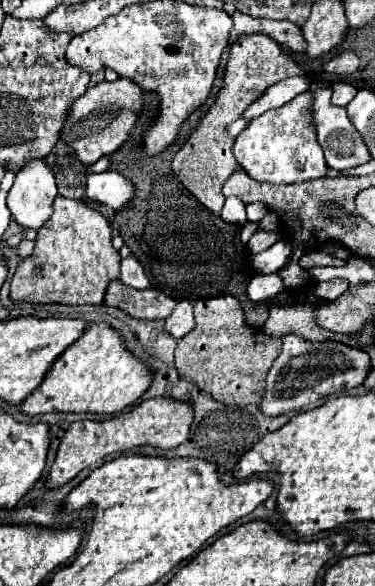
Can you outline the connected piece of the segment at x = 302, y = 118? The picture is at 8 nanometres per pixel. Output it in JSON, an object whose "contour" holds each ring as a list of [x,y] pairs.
{"contour":[[[303,92],[285,106],[269,110],[259,118],[253,118],[237,136],[233,146],[235,158],[245,172],[259,182],[271,184],[295,184],[305,180],[317,180],[327,176],[329,168],[323,158],[323,150],[315,138],[311,126],[311,94]]]}

